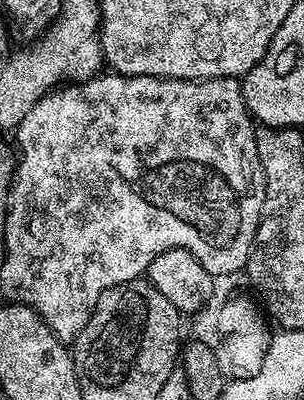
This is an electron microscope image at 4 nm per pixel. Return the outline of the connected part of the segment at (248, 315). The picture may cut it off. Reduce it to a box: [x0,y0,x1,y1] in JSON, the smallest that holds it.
[195,297,272,380]

